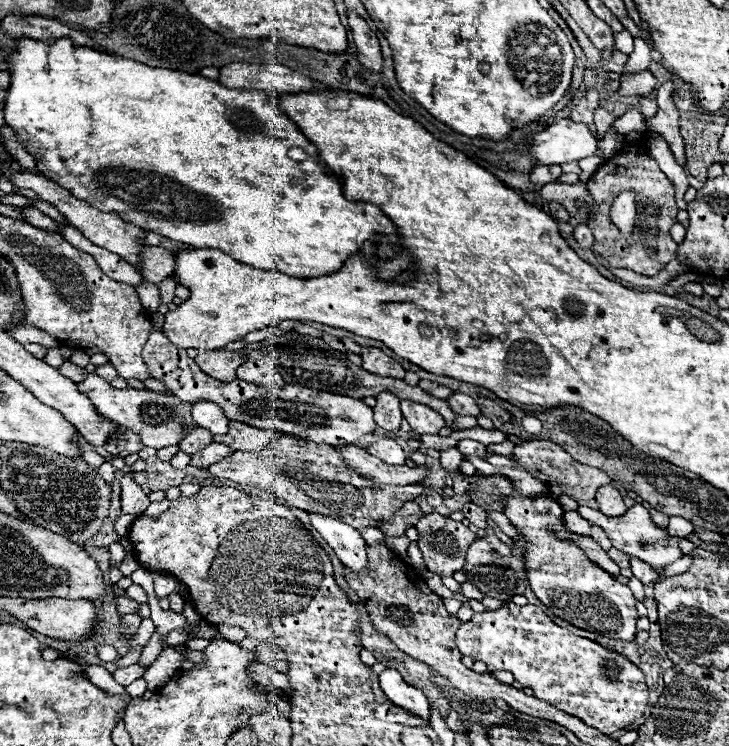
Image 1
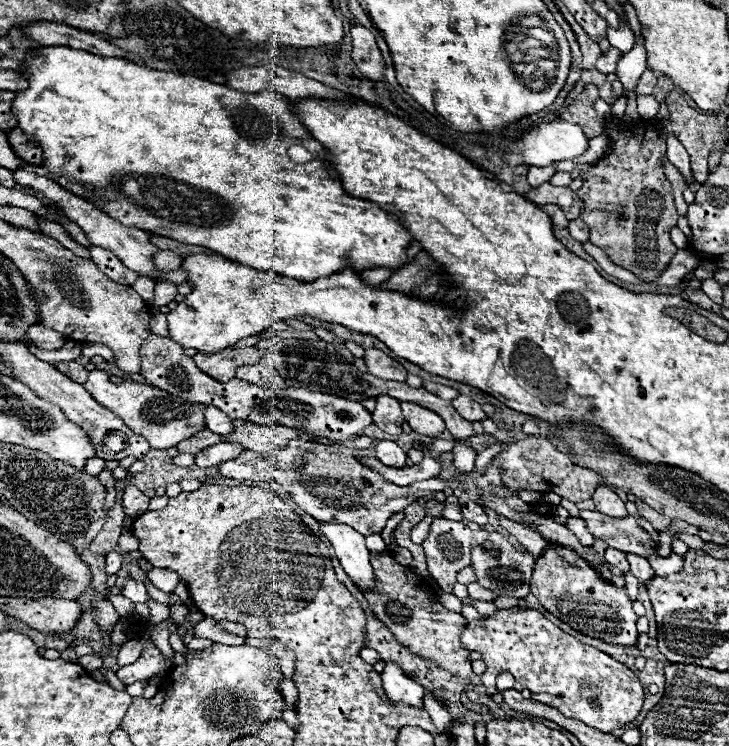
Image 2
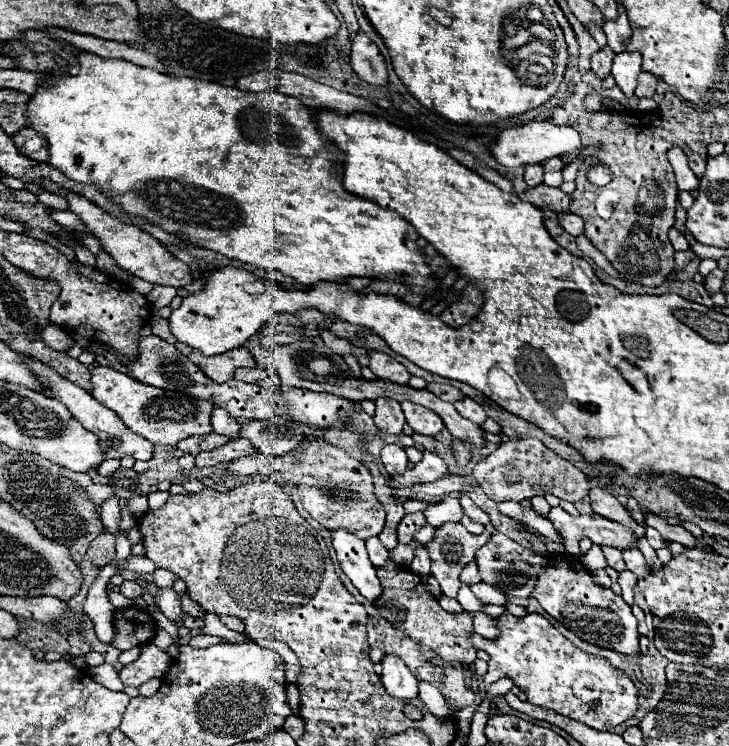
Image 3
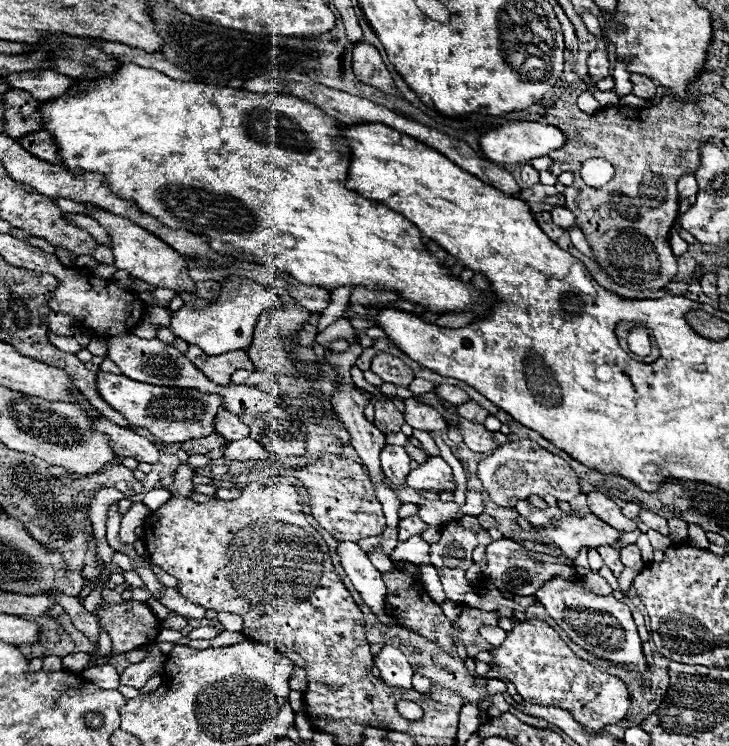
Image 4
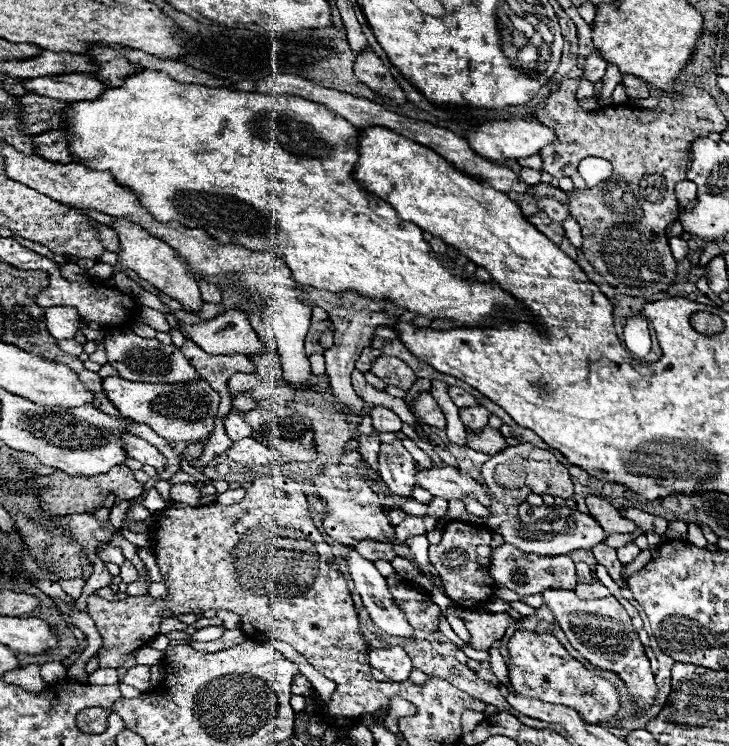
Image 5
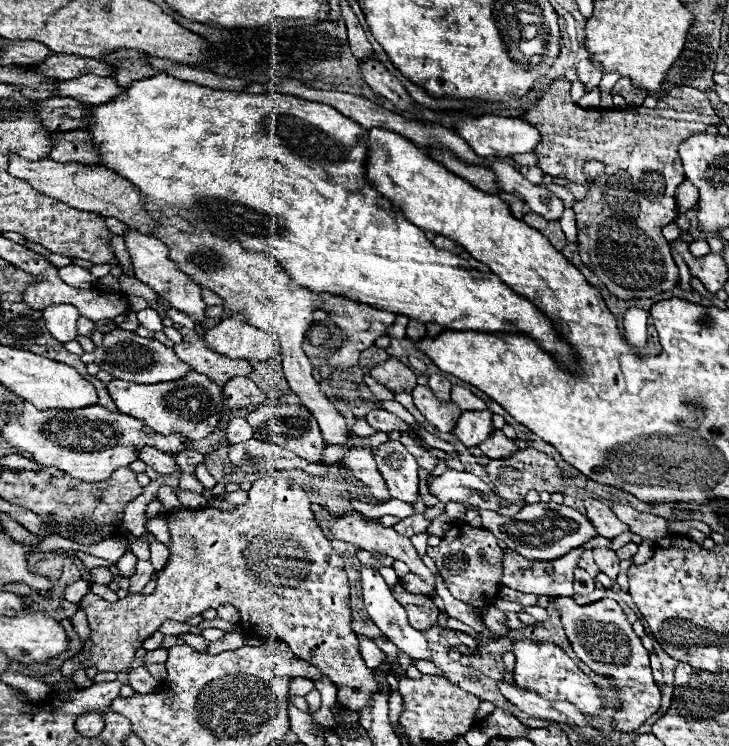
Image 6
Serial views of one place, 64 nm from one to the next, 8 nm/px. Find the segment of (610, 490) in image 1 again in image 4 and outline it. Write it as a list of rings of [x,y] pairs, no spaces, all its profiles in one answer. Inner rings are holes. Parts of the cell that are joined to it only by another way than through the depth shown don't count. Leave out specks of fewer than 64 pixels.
[[[590,492],[588,494],[588,508],[592,510],[594,516],[604,520],[606,524],[612,524],[612,528],[616,528],[620,532],[630,532],[630,530],[638,528],[638,524],[634,520],[622,516],[620,508],[612,502],[612,498],[608,498],[602,492]]]

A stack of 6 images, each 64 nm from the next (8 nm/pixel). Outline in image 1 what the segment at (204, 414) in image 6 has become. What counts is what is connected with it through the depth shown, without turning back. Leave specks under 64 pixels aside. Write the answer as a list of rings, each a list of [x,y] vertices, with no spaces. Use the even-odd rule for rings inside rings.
[[[88,374],[88,378],[84,382],[78,384],[80,392],[84,392],[92,404],[96,406],[96,410],[118,422],[120,426],[126,426],[128,430],[132,430],[134,434],[138,434],[142,438],[142,442],[148,448],[168,448],[168,446],[178,446],[192,428],[196,428],[198,424],[192,420],[192,404],[180,402],[176,396],[170,396],[166,392],[152,392],[152,390],[136,390],[136,388],[114,388],[110,386],[104,378],[100,378],[98,374]]]

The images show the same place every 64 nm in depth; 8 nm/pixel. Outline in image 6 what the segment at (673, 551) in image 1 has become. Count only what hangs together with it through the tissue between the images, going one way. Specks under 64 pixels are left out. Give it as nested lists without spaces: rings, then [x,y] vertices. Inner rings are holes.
[[[538,502],[524,506],[516,516],[502,516],[492,510],[480,510],[482,528],[488,528],[498,540],[502,540],[514,552],[522,552],[528,560],[556,560],[570,552],[572,548],[582,546],[590,538],[598,536],[586,516],[554,502]]]

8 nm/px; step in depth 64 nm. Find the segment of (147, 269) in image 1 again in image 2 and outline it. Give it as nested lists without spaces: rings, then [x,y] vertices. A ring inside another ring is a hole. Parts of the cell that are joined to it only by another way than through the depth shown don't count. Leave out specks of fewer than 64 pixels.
[[[162,250],[156,254],[154,262],[156,262],[158,270],[172,270],[172,268],[178,268],[182,264],[182,258],[170,250]]]

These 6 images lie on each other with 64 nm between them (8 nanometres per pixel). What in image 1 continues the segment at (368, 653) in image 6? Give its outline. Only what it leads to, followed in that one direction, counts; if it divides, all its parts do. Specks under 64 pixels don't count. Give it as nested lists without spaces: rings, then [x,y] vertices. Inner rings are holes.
[[[386,668],[380,674],[380,686],[382,686],[384,694],[388,696],[388,700],[392,700],[396,706],[400,706],[424,720],[430,718],[428,700],[424,696],[424,692],[408,682],[404,682],[400,672],[396,672],[394,668]]]

